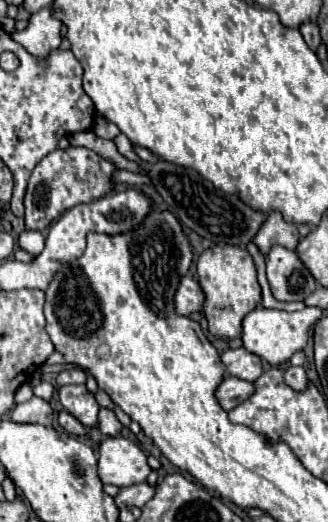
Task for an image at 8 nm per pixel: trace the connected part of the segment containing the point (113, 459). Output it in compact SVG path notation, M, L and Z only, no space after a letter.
M106 438L98 452L98 478L102 484L126 488L148 478L150 466L144 452L128 438Z

